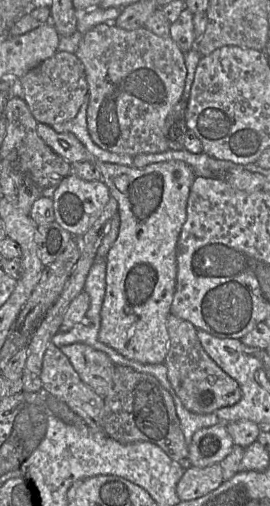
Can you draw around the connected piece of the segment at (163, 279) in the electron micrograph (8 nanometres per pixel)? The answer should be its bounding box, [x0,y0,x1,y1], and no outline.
[37,122,196,364]

